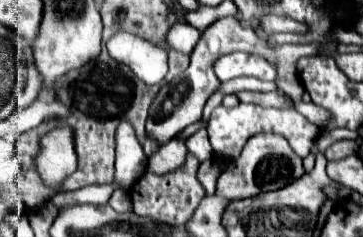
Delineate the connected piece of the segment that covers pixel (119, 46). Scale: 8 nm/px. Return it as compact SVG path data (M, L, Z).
M119 31L107 41L107 51L109 55L131 67L131 71L143 79L147 85L161 83L167 75L167 53L165 49L159 49L151 45L149 41L133 35Z

